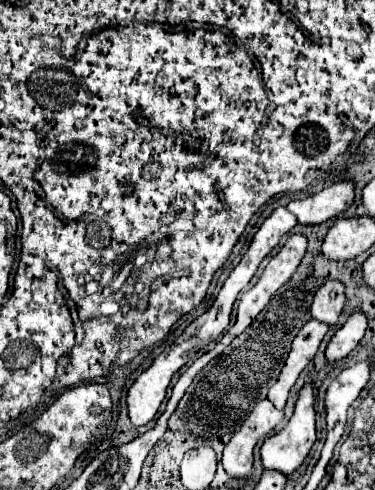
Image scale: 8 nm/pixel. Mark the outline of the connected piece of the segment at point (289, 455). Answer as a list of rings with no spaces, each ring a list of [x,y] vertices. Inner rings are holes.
[[[304,384],[304,388],[300,390],[296,408],[294,408],[294,416],[288,420],[288,424],[272,434],[270,438],[264,440],[264,444],[260,446],[260,454],[262,454],[262,464],[264,468],[272,468],[284,474],[292,474],[308,456],[312,444],[316,442],[316,428],[314,428],[314,392],[312,392],[312,384]]]

